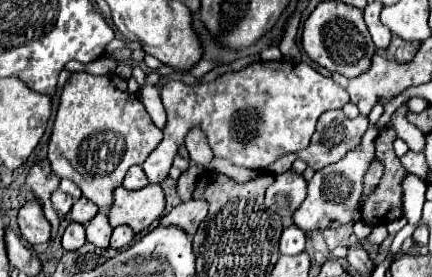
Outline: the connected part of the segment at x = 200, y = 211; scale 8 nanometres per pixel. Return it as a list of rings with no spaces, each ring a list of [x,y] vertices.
[[[187,201],[187,203],[179,203],[171,213],[167,213],[165,217],[161,217],[159,225],[161,227],[179,227],[183,229],[189,237],[195,235],[199,223],[205,219],[209,205],[205,201]]]

